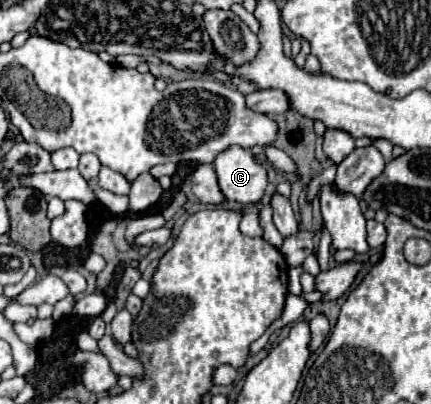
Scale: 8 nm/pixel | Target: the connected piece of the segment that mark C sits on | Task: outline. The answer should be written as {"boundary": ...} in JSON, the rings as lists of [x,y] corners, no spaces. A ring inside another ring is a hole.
{"boundary":[[[230,146],[214,160],[218,184],[222,194],[232,202],[258,202],[268,184],[266,170],[260,166],[250,150]]]}

